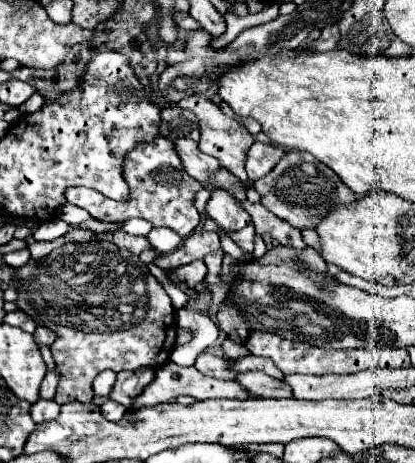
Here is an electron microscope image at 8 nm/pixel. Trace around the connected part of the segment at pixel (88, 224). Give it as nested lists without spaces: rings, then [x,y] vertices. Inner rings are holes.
[[[87,219],[79,225],[71,225],[71,229],[93,229],[93,231],[113,231],[113,229],[119,229],[121,223],[101,223],[101,221],[95,221],[95,219]]]

